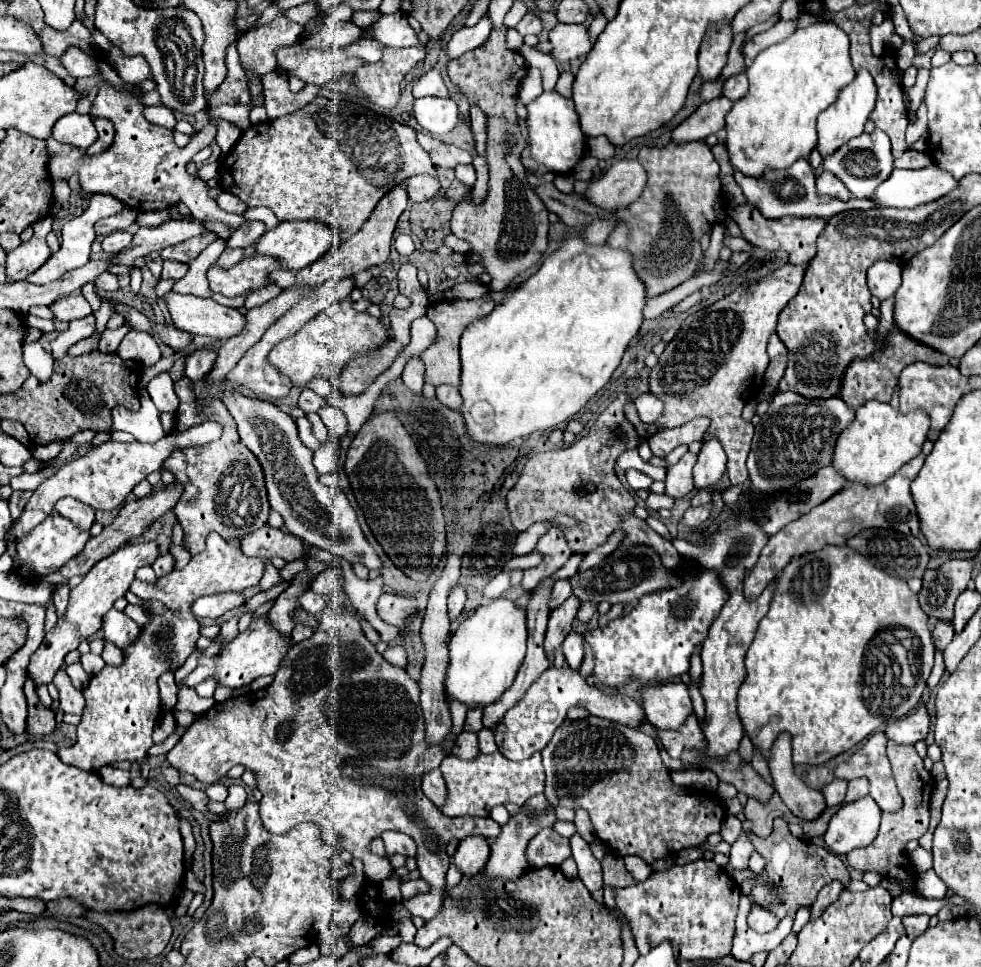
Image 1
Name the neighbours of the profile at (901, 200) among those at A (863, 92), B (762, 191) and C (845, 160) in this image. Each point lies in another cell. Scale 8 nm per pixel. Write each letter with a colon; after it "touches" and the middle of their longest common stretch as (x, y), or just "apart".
A: apart
B: touches (876, 202)
C: touches (882, 182)

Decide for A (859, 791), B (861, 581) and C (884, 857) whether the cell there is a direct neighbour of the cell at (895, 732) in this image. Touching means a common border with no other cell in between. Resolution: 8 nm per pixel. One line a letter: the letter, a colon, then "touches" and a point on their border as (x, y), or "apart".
A: apart
B: touches (901, 716)
C: touches (899, 743)

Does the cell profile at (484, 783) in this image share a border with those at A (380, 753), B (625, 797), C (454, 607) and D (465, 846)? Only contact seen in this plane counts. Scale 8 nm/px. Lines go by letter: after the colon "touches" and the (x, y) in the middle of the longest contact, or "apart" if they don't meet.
A: touches (461, 815)
B: touches (544, 771)
C: apart
D: apart

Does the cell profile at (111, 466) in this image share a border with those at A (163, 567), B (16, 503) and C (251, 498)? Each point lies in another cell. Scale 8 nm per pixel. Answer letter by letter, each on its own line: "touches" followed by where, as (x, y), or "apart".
A: apart
B: touches (24, 508)
C: touches (196, 444)

